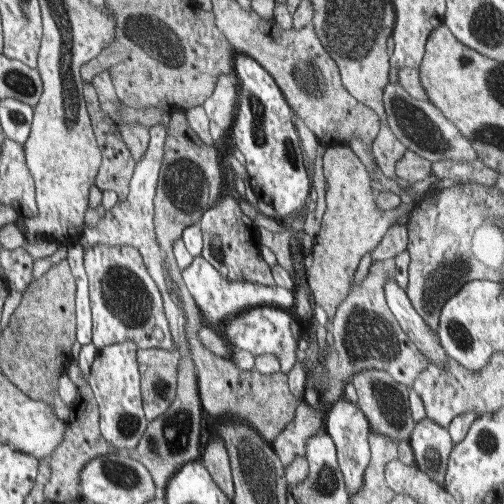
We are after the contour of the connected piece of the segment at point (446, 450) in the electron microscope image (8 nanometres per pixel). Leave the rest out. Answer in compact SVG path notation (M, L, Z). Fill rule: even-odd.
M426 417L415 424L408 440L416 457L415 466L445 488L446 467L453 449L448 429Z

